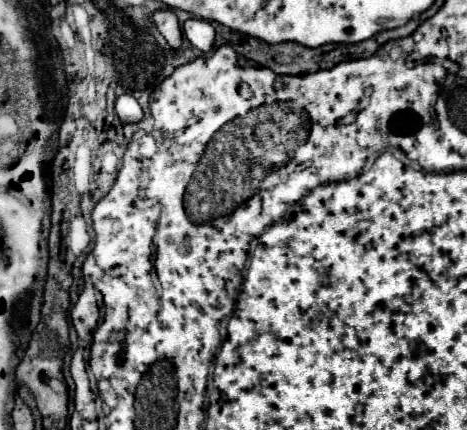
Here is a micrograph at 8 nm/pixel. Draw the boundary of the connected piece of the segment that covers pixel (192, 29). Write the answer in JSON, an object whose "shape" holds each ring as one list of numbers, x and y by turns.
{"shape":[[191,18,187,20,187,40,201,52,209,52,215,42,215,30,207,20]]}

